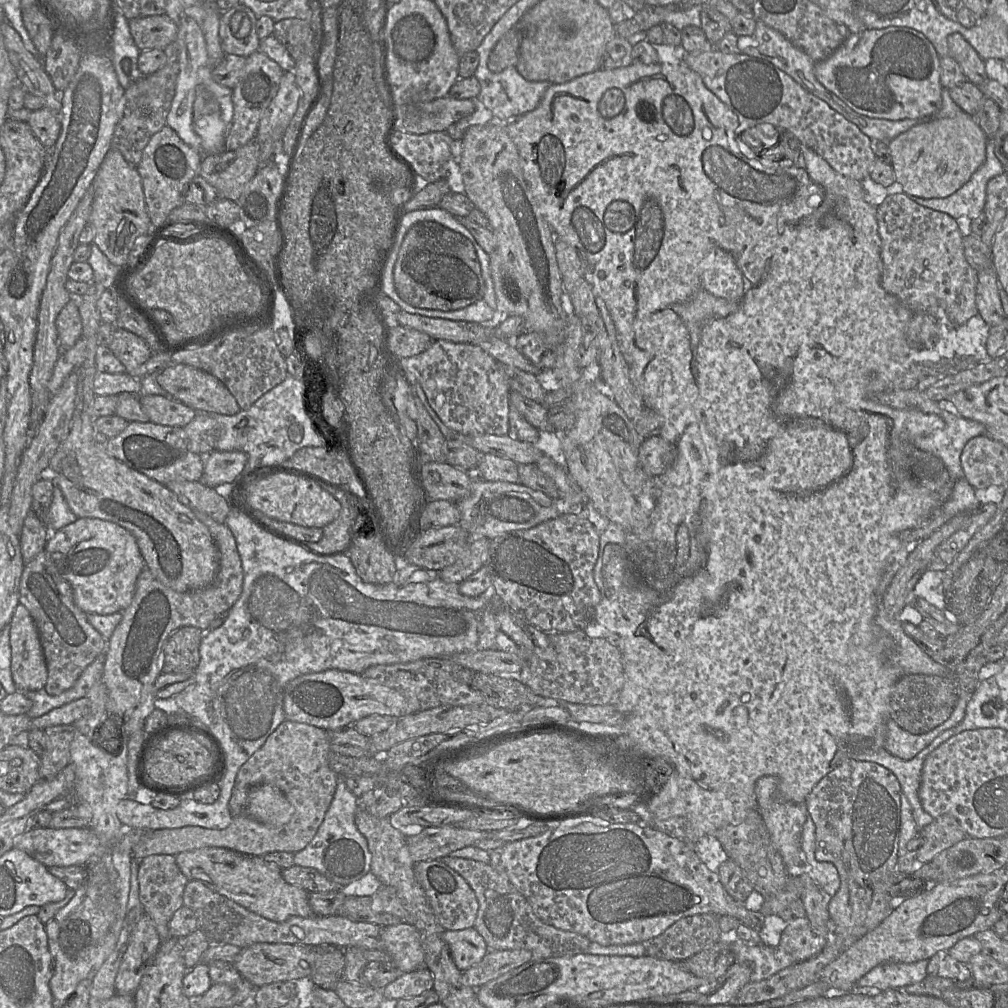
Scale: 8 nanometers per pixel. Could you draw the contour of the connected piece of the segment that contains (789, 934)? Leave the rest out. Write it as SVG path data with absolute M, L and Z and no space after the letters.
M807 917L787 922L781 934L780 946L796 962L804 961L818 954L826 945L828 936L817 933Z

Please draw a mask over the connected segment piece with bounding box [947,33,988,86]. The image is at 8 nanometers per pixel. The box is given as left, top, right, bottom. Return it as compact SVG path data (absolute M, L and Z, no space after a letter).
M953 33L947 39L950 57L960 66L966 80L976 86L984 83L987 77L985 70L985 60L983 60L976 50L959 33Z

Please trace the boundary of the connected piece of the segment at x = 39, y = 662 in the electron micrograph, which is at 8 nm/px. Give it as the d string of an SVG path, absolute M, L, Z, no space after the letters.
M19 604L10 628L11 672L18 691L45 688L48 668L38 629L28 609Z

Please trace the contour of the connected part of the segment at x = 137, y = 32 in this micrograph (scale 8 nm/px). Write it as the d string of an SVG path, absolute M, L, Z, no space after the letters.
M167 15L138 16L129 20L131 36L140 51L164 49L177 37L177 25Z

